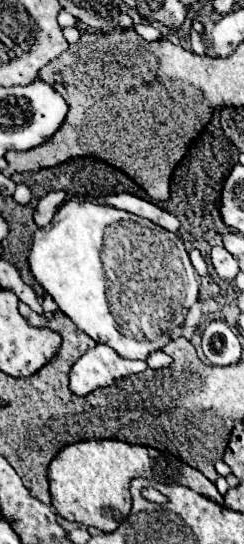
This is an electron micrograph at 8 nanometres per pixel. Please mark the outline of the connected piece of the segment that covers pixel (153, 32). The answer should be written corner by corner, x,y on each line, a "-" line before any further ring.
137,24
135,26
135,32
139,36
143,36
145,40
159,40
161,38
161,32
157,28
153,28
151,24

